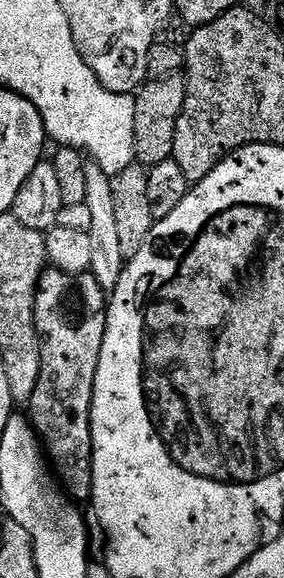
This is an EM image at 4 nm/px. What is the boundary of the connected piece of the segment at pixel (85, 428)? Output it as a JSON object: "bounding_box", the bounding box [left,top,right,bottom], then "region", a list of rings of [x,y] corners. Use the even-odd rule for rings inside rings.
{"bounding_box":[26,267,107,502],"region":[[[45,267],[34,306],[34,326],[40,335],[42,350],[42,374],[38,374],[38,386],[34,386],[26,412],[61,489],[76,502],[88,502],[92,498],[92,395],[107,321],[106,293],[91,271],[73,274],[63,272],[61,268]]]}

